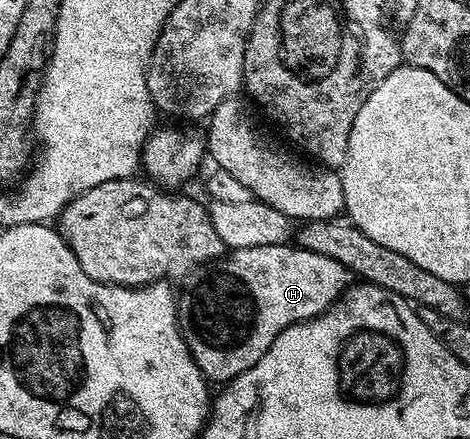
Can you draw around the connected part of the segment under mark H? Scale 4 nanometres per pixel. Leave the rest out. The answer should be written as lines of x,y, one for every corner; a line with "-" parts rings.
298,244
233,250
224,253
222,258
217,258
213,262
206,262
204,266
199,266
196,270
192,270
190,274
186,275
185,281
182,283
182,285
184,284
183,291
180,289
177,294
179,330
183,333
183,339
193,356
193,360
197,364
197,368
202,372
208,383
215,384
215,382
219,382
218,384
226,384
232,378
241,376
241,372
253,368
253,364
257,364
257,360
261,360
261,356
265,356
265,352
273,344
273,340
277,340
277,336
281,336
281,332
285,332
285,328
289,328
294,322
308,322
311,318
315,318
317,315
326,312
349,289
352,282
353,275
350,270
345,268
345,264
341,264
337,260
329,260
317,252
304,250

